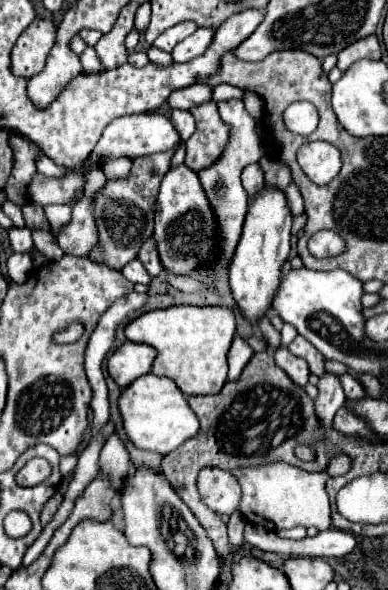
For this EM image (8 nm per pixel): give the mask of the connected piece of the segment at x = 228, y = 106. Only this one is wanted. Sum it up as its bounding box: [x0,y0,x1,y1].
[196,100,264,282]

